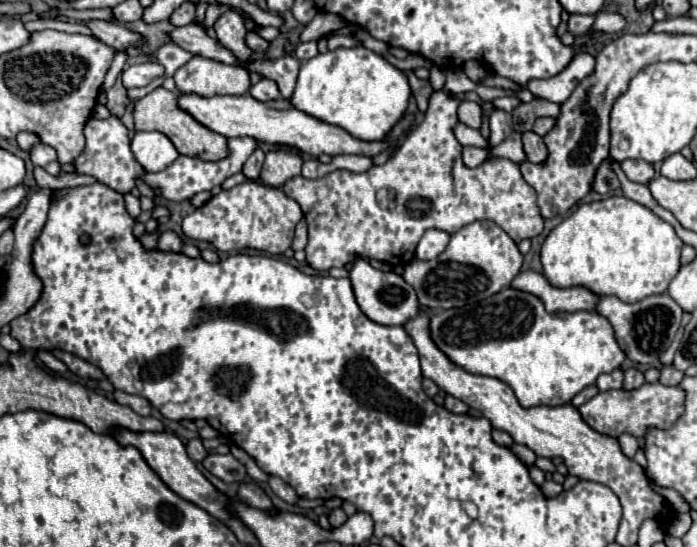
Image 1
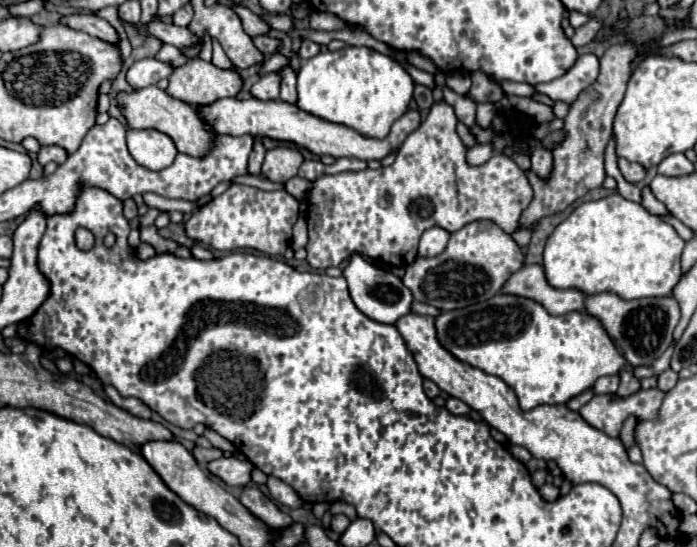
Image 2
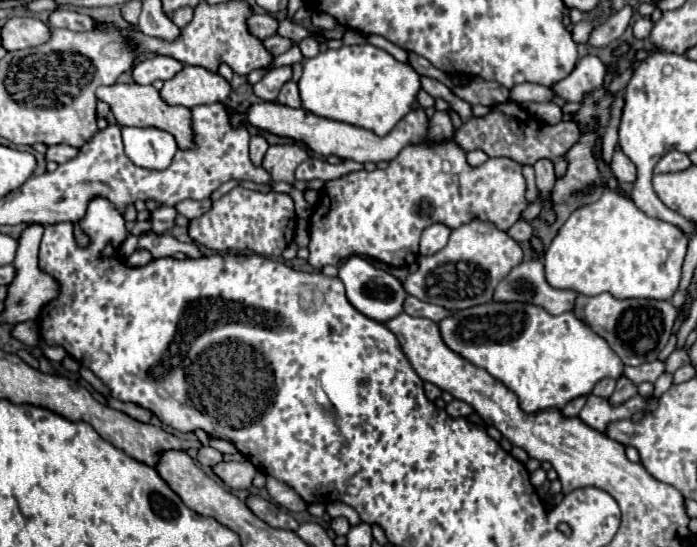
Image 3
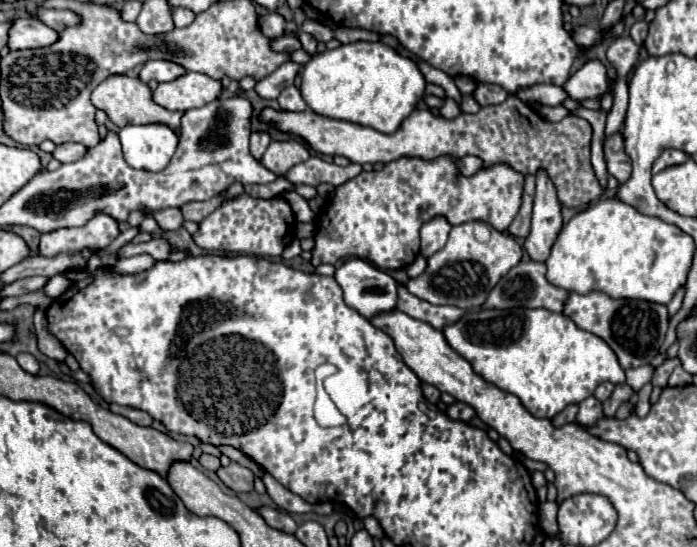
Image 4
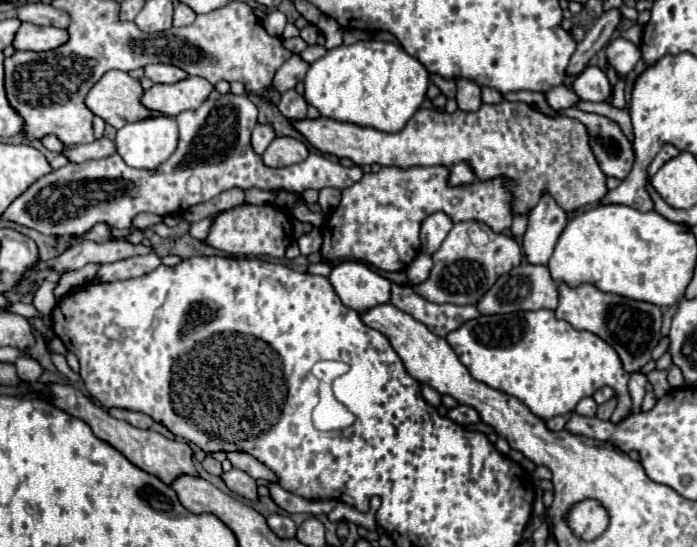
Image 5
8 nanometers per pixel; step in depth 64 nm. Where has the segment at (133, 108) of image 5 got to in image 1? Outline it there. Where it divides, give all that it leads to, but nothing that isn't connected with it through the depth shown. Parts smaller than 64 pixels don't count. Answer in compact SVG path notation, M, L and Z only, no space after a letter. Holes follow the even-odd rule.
M156 88L150 94L146 94L134 102L134 126L136 126L136 130L156 130L156 132L166 134L172 140L172 144L176 146L176 150L184 156L194 156L200 160L220 160L228 154L226 138L208 130L206 126L196 122L192 116L188 116L188 112L184 112L176 104L176 94L168 92L164 88Z

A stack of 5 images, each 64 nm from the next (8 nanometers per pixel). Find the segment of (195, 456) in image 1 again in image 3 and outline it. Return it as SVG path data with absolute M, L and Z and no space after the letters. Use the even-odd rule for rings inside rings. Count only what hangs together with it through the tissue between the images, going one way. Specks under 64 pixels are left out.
M200 448L200 450L198 450L198 462L200 462L202 466L212 468L212 466L216 466L218 462L222 462L222 454L220 454L218 450L214 450L214 448Z

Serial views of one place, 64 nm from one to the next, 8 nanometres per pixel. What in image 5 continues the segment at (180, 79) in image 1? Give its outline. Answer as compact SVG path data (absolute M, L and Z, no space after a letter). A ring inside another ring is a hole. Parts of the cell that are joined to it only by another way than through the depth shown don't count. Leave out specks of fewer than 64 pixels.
M190 76L176 84L154 84L150 90L144 90L140 102L148 110L178 116L184 110L196 110L212 90L214 88L208 80Z

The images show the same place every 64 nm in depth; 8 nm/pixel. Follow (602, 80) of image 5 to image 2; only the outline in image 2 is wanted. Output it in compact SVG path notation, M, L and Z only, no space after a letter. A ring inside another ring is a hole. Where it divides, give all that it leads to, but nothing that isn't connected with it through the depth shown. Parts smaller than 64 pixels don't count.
M584 54L564 76L546 84L536 84L536 90L540 94L550 96L552 100L562 100L572 104L572 100L576 100L576 96L584 88L588 88L588 84L596 82L598 74L600 74L600 60L594 54Z

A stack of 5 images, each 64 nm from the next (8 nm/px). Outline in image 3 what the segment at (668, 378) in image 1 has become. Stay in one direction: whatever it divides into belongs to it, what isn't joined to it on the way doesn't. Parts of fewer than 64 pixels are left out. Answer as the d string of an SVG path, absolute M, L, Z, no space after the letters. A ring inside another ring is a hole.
M662 374L662 376L654 382L654 396L660 398L670 386L672 386L672 376L670 376L670 374Z

